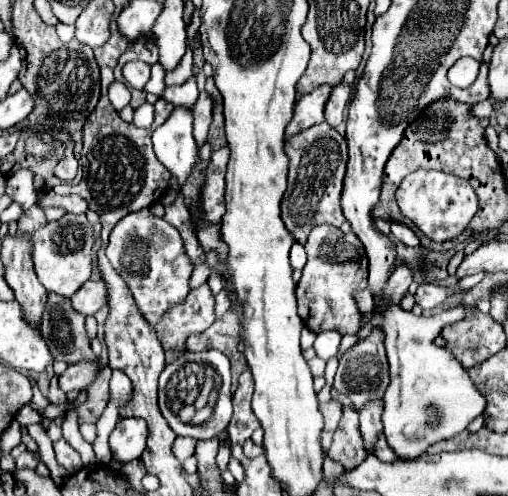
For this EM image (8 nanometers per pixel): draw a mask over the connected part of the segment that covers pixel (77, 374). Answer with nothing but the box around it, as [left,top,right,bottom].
[59,363,101,393]

